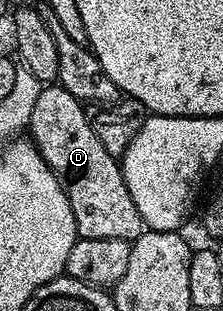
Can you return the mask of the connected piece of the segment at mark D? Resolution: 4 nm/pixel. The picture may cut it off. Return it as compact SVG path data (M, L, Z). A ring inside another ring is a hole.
M57 83L47 84L36 99L36 108L28 126L29 140L40 151L44 163L62 183L68 195L72 215L76 219L78 236L84 239L124 239L133 243L144 231L140 211L128 195L119 158L104 151L104 143L96 139L83 102L77 101Z

